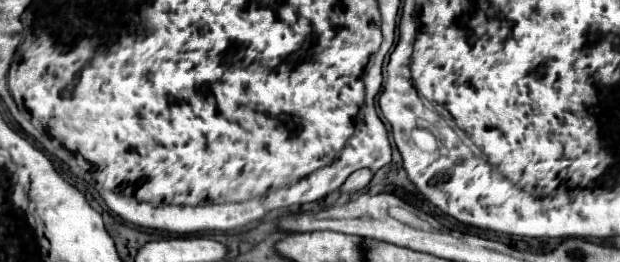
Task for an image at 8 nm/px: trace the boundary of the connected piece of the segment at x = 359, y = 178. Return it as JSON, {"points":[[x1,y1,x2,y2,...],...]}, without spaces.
{"points":[[356,170,354,174,350,174,350,178,346,180,346,186,342,186,340,192,354,192,354,190,362,190,368,186,368,182,372,180,372,172,370,170]]}

